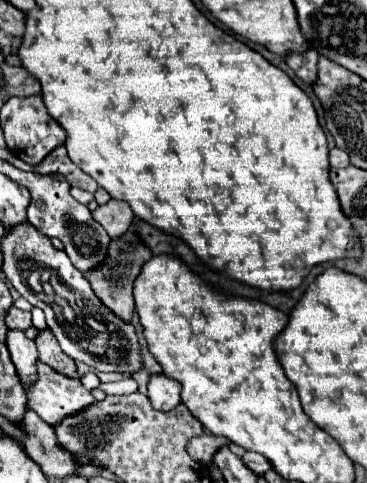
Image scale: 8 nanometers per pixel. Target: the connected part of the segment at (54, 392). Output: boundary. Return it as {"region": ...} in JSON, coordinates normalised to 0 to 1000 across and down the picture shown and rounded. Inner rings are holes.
{"region":[[[104,749],[104,787],[93,787],[82,803],[65,799],[65,812],[76,845],[131,878],[153,878],[174,861],[207,857],[213,849],[262,832],[251,816],[223,803],[218,787],[169,778],[120,749]]]}

